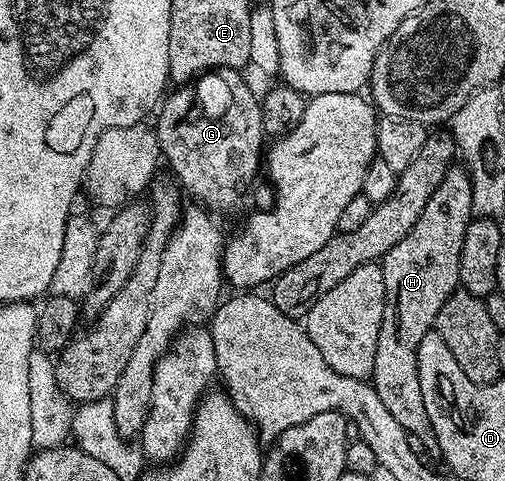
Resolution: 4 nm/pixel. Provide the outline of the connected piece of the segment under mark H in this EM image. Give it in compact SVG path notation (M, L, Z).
M452 167L441 187L433 191L433 199L425 203L421 219L413 223L413 231L409 231L393 251L386 253L381 262L387 298L381 335L377 335L377 359L370 380L381 403L385 403L393 419L401 423L404 434L416 442L423 441L424 450L438 450L439 444L433 419L429 411L425 411L425 395L421 395L417 355L423 336L434 330L441 307L445 307L451 294L460 288L459 256L467 225L473 219L473 207L473 187L467 169Z

